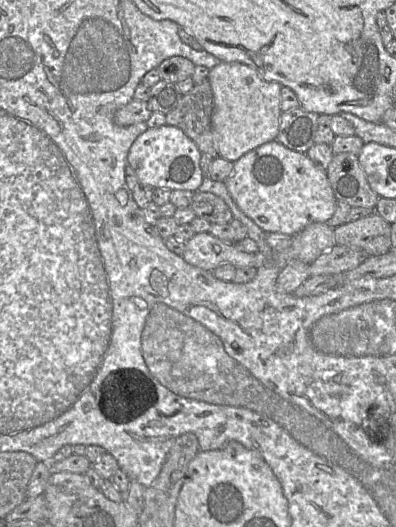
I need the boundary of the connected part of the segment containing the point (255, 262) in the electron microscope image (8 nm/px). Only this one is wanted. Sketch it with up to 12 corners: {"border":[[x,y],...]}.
{"border":[[208,233],[185,243],[183,259],[213,271],[223,263],[259,268],[267,258]]}

